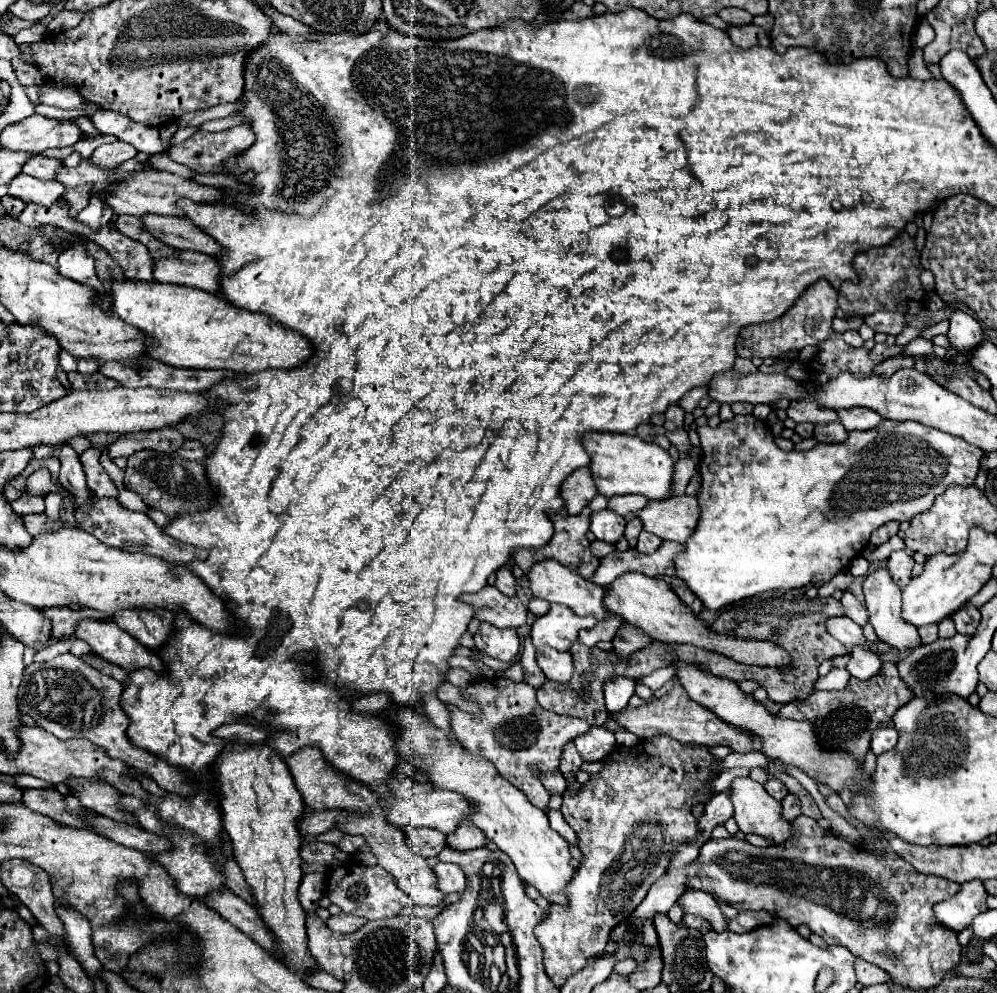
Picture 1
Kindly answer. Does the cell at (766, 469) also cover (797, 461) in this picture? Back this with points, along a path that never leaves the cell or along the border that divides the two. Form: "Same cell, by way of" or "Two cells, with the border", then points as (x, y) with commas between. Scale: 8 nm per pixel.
Same cell, by way of (776, 470)

